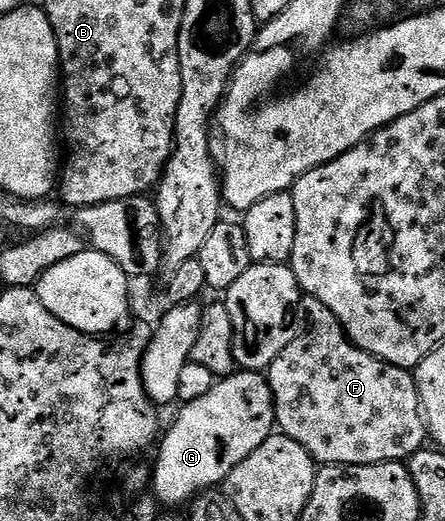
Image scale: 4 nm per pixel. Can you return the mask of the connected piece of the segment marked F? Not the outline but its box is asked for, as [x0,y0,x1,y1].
[265,301,429,466]

